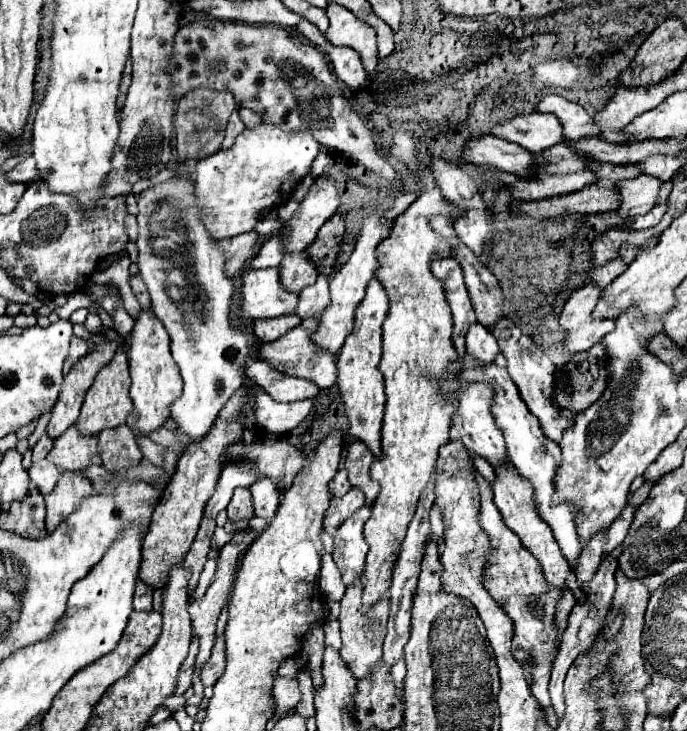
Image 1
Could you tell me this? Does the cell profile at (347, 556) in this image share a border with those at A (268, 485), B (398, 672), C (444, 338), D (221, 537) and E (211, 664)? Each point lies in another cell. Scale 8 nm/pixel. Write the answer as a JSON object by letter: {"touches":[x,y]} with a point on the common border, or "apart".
{"A":"apart","B":"apart","C":{"touches":[365,540]},"D":"apart","E":"apart"}

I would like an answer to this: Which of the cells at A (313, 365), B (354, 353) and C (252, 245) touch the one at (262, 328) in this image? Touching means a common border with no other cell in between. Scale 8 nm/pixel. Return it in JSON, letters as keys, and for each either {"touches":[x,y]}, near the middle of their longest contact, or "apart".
{"A":{"touches":[283,334]},"B":"apart","C":"apart"}

